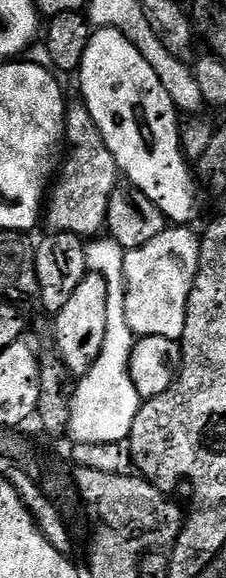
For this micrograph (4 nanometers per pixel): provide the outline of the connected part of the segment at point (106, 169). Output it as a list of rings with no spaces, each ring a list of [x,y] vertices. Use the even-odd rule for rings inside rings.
[[[85,104],[77,105],[71,105],[66,111],[64,161],[44,206],[44,222],[50,225],[51,231],[77,234],[89,240],[103,233],[108,200],[119,185],[120,171],[112,152],[108,152],[108,144],[104,144],[104,136],[100,136],[100,128],[96,128],[96,120],[92,120]]]

